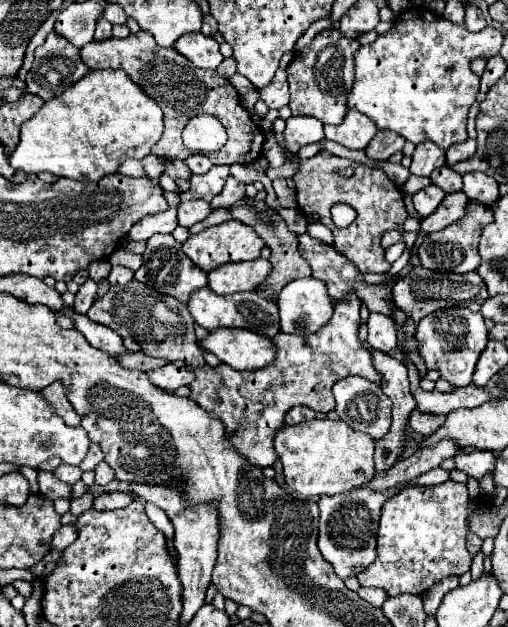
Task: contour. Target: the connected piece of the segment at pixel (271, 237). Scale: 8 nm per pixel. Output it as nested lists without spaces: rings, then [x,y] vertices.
[[[249,197],[241,199],[237,205],[233,205],[233,209],[227,209],[231,213],[233,219],[237,221],[243,221],[245,225],[251,225],[255,229],[255,233],[265,241],[265,245],[271,249],[271,273],[269,273],[269,279],[265,279],[259,287],[257,287],[257,293],[263,295],[265,299],[271,299],[271,301],[277,301],[279,297],[279,291],[293,279],[299,279],[299,277],[309,277],[311,275],[311,269],[309,269],[309,263],[301,257],[299,253],[299,239],[295,233],[289,231],[287,223],[271,211],[271,207],[265,203],[265,201],[251,201]]]

